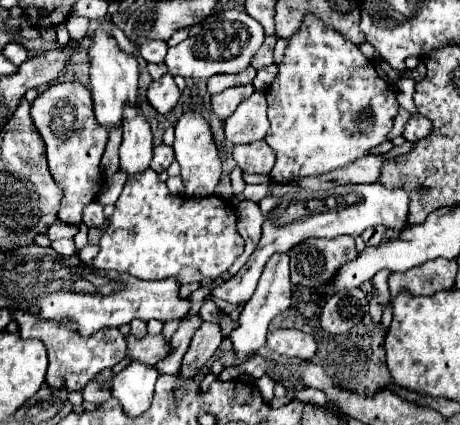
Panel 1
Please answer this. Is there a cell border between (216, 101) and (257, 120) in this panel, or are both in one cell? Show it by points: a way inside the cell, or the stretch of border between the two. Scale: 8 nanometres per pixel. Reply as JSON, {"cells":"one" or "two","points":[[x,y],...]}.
{"cells":"two","points":[[224,121],[249,96],[252,96],[255,90]]}

